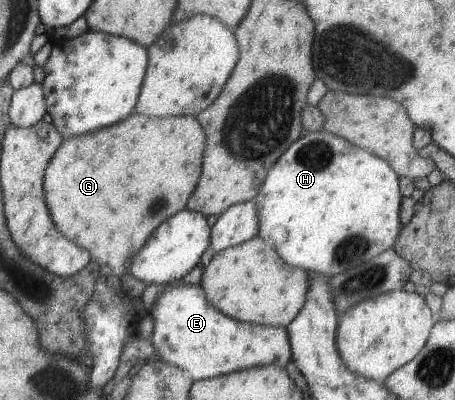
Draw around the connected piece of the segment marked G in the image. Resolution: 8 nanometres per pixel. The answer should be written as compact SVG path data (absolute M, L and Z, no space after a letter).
M129 114L125 120L115 122L111 126L81 134L81 136L73 136L61 142L58 150L51 156L51 160L45 166L42 188L44 194L44 202L49 212L49 218L53 222L59 234L63 234L63 238L67 238L69 242L73 242L75 246L87 250L91 262L95 262L95 266L99 268L99 275L107 278L108 276L115 276L118 279L122 278L128 273L128 262L131 262L131 256L135 254L141 246L144 246L147 238L151 236L151 232L170 218L175 212L180 212L186 209L189 196L193 193L197 186L200 176L200 167L203 157L203 150L205 149L205 136L199 122L196 118L191 116L163 116L163 118L145 118L139 114Z

